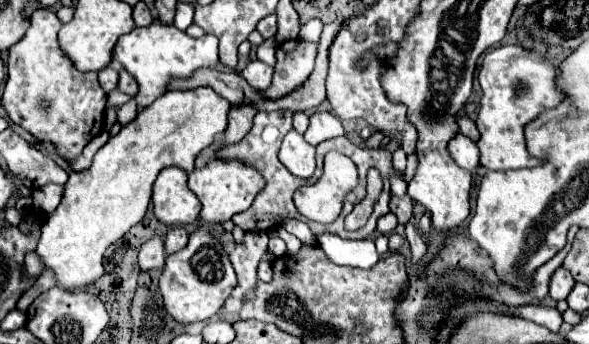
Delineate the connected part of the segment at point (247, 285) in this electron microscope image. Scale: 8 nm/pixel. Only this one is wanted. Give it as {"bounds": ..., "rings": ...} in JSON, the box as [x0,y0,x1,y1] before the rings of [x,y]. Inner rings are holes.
{"bounds":[231,233,267,299],"rings":[[[245,233],[243,243],[239,243],[231,253],[231,265],[237,273],[237,287],[233,297],[245,299],[247,291],[257,285],[257,265],[267,251],[267,233]]]}

